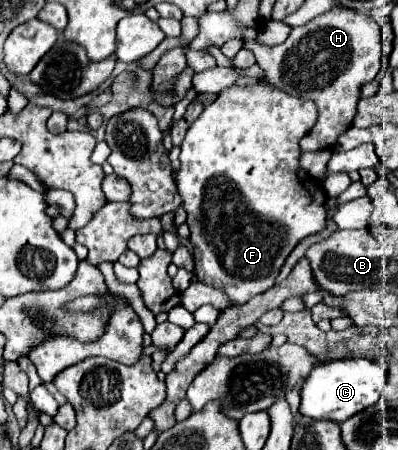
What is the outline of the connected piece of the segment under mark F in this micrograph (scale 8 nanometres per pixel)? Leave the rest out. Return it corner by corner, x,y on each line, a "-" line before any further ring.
260,79
257,86
235,84
223,90
187,130
179,156
181,170
175,180
191,228
189,240
193,244
195,274
203,284
213,288
221,286
231,306
241,306
253,296
269,290
295,244
325,228
325,190
319,180
299,166
299,140
313,128
315,120
317,108
311,100
279,92
265,79

